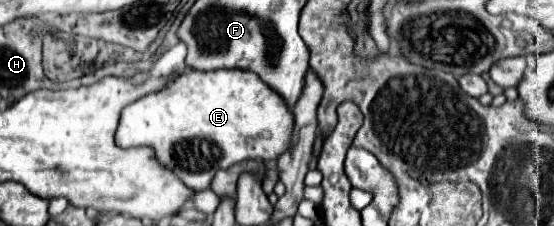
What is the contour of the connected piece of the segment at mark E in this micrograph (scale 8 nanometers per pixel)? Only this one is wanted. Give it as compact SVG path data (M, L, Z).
M185 70L177 74L163 90L151 92L123 108L119 128L115 132L115 142L121 148L153 148L159 164L175 172L175 176L179 176L187 188L205 190L209 188L215 172L221 168L229 168L243 160L269 160L283 154L291 140L291 128L293 118L287 104L277 96L277 92L263 84L257 74L249 70Z

